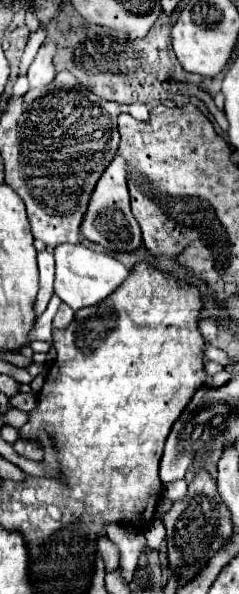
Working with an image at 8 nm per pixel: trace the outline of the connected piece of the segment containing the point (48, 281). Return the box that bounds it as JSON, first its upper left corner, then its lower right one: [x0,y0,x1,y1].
[35,252,55,316]

